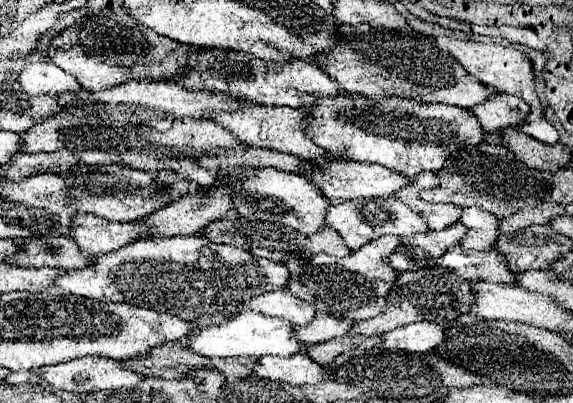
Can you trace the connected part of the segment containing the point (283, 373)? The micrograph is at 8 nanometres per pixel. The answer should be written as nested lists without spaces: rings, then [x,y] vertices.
[[[309,354],[281,358],[281,356],[263,356],[253,376],[269,378],[287,384],[319,384],[325,376],[325,368],[311,360]]]

